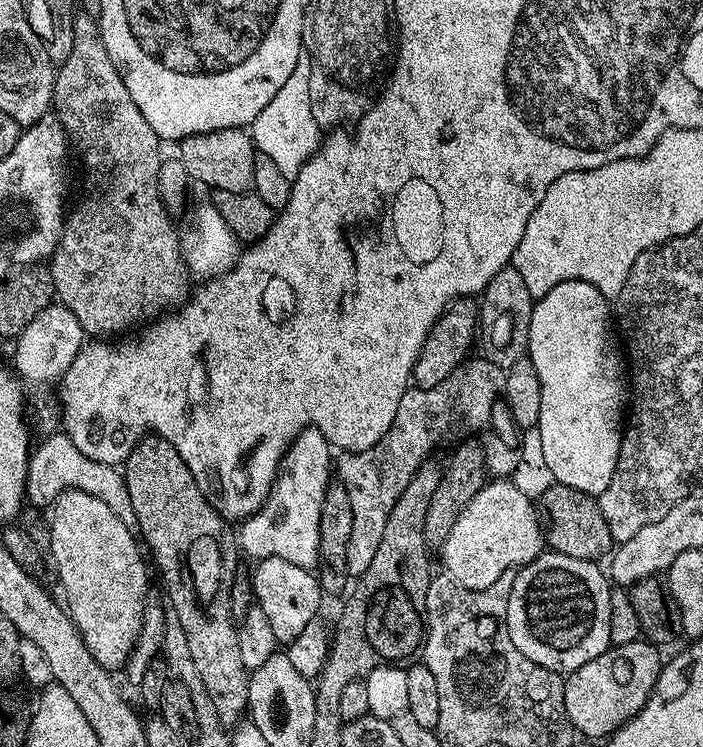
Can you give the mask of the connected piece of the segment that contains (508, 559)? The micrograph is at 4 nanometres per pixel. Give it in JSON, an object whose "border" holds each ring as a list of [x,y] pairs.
{"border":[[[489,479],[484,488],[470,498],[462,514],[458,514],[450,538],[444,540],[443,571],[470,590],[486,590],[486,586],[494,586],[502,573],[523,568],[546,548],[537,505],[522,494],[511,479],[495,479]]]}

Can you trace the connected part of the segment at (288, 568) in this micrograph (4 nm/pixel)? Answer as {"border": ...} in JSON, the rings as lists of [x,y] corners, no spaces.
{"border":[[[271,556],[259,561],[256,569],[250,572],[255,603],[266,614],[270,626],[274,629],[274,638],[277,645],[286,646],[298,638],[298,633],[311,622],[317,619],[320,608],[319,579],[309,569],[294,566],[294,562]]]}

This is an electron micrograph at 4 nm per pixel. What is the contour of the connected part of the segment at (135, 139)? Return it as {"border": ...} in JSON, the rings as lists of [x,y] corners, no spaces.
{"border":[[[77,11],[70,58],[58,65],[55,73],[56,80],[52,84],[54,116],[64,127],[64,135],[75,155],[76,152],[80,155],[80,164],[84,167],[84,197],[73,212],[71,209],[67,213],[60,241],[50,257],[55,295],[59,303],[65,304],[78,318],[89,337],[112,338],[127,333],[124,332],[127,328],[135,329],[157,319],[185,303],[190,295],[190,273],[180,248],[180,232],[172,225],[172,216],[159,194],[162,141],[150,122],[142,118],[142,110],[134,106],[134,98],[130,98],[122,74],[114,66],[110,54],[106,54],[106,42],[102,42],[97,17]]]}

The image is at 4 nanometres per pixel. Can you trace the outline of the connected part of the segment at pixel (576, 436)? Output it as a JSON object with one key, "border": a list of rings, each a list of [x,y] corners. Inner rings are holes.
{"border":[[[558,282],[554,290],[533,303],[526,356],[532,361],[542,390],[538,425],[542,438],[542,458],[546,458],[546,466],[550,466],[555,483],[595,497],[608,489],[616,469],[620,438],[626,427],[626,401],[630,396],[626,356],[621,345],[612,341],[612,332],[614,336],[614,312],[609,297],[590,286],[590,282]]]}

